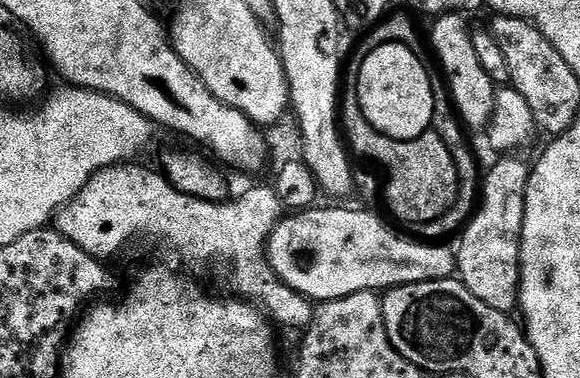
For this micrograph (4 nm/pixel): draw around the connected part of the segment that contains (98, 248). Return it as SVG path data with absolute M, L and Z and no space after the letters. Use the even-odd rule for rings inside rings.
M124 163L98 169L85 183L85 187L77 191L73 200L59 210L53 221L54 228L59 230L62 237L69 239L69 243L77 243L81 251L100 259L117 256L130 241L148 241L151 245L160 245L184 265L184 270L192 269L187 271L199 279L203 279L218 261L223 261L224 267L231 269L232 277L228 279L227 285L235 292L232 294L236 298L254 303L276 326L307 330L316 306L311 298L286 285L275 274L271 260L267 258L267 240L285 216L281 199L277 199L277 191L270 184L253 186L252 189L245 190L236 201L206 201L177 191L162 172L155 170L154 173L139 164L143 163Z

